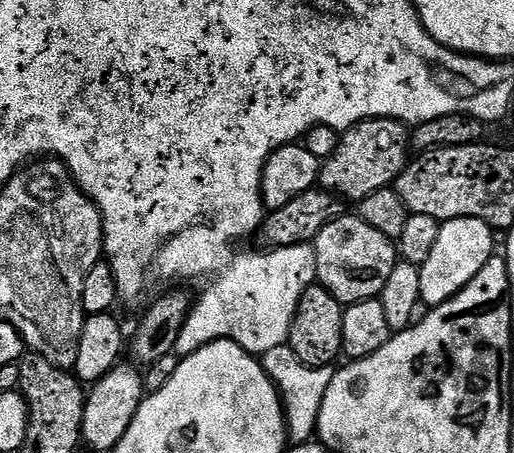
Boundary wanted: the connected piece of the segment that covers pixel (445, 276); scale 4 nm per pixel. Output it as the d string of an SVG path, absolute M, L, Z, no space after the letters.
M478 219L444 220L439 229L439 238L435 240L435 249L431 249L431 257L427 257L427 261L420 267L421 301L432 309L463 290L471 277L475 277L475 273L479 273L479 269L483 269L483 265L487 265L487 261L495 254L493 235L494 228Z

